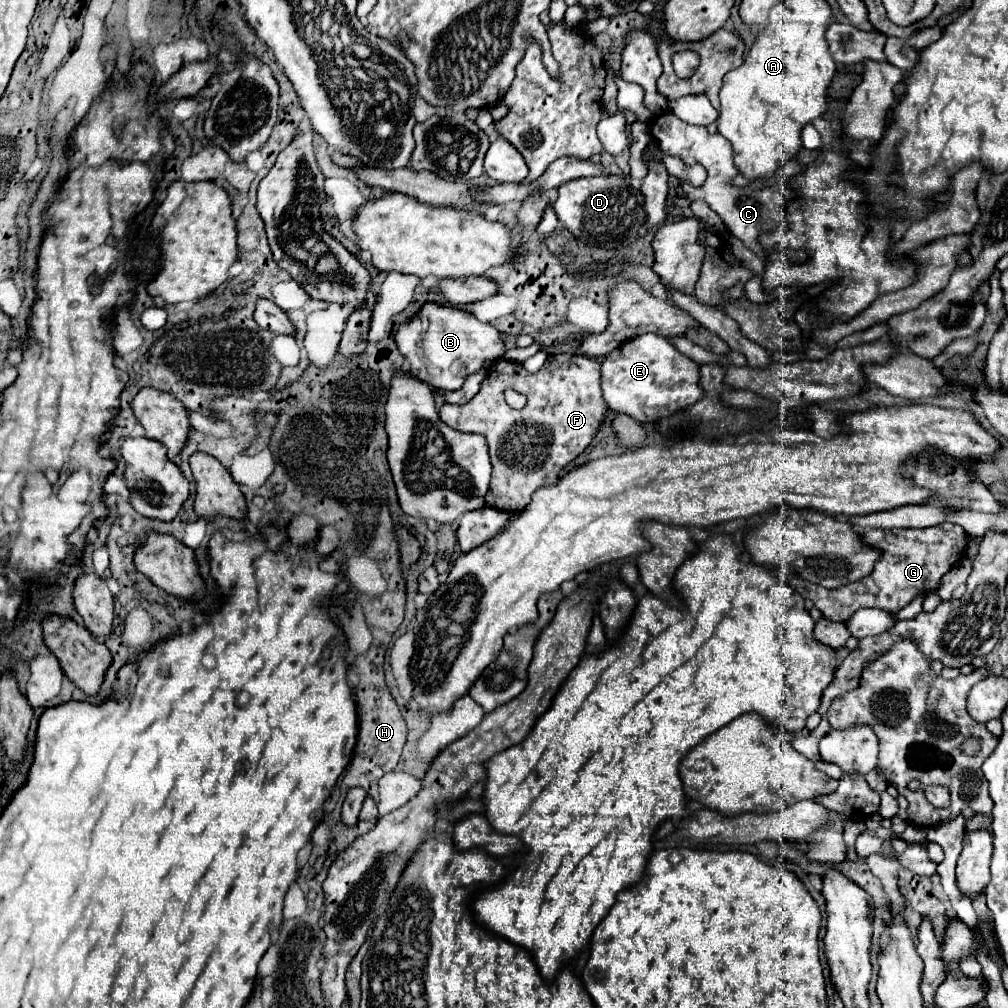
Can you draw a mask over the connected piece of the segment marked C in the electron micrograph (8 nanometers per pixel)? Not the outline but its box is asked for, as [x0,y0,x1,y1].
[649,112,793,256]

